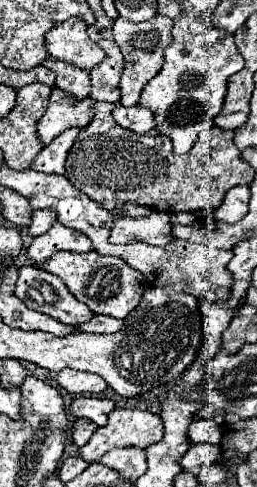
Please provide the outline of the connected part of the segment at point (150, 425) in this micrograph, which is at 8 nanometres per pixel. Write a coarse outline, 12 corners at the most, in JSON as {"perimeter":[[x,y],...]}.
{"perimeter":[[114,409],[90,443],[84,461],[100,461],[116,447],[156,443],[164,435],[160,415]]}

